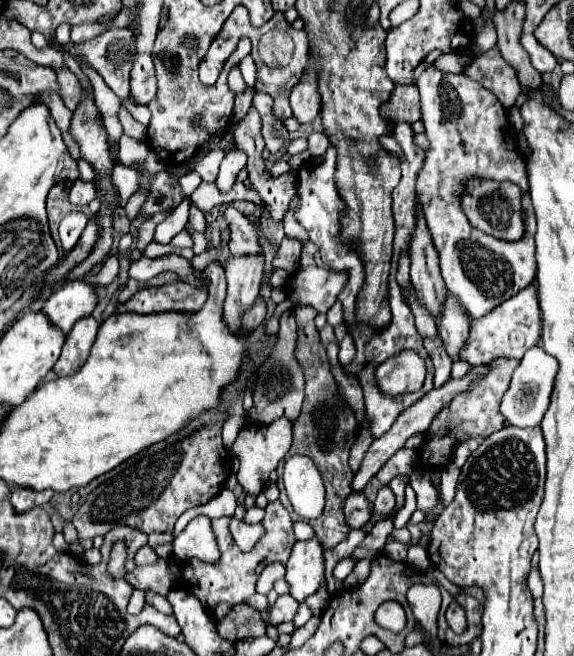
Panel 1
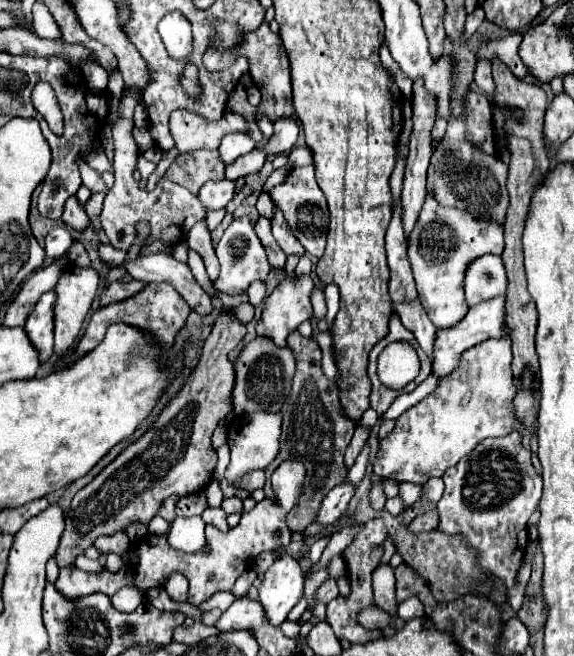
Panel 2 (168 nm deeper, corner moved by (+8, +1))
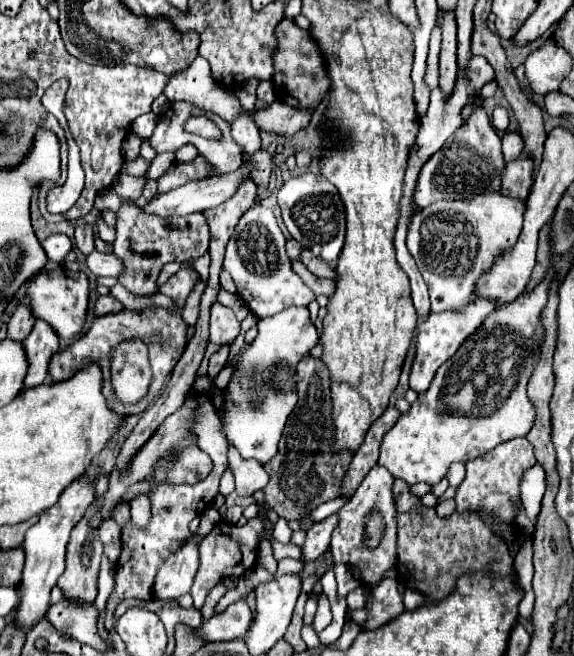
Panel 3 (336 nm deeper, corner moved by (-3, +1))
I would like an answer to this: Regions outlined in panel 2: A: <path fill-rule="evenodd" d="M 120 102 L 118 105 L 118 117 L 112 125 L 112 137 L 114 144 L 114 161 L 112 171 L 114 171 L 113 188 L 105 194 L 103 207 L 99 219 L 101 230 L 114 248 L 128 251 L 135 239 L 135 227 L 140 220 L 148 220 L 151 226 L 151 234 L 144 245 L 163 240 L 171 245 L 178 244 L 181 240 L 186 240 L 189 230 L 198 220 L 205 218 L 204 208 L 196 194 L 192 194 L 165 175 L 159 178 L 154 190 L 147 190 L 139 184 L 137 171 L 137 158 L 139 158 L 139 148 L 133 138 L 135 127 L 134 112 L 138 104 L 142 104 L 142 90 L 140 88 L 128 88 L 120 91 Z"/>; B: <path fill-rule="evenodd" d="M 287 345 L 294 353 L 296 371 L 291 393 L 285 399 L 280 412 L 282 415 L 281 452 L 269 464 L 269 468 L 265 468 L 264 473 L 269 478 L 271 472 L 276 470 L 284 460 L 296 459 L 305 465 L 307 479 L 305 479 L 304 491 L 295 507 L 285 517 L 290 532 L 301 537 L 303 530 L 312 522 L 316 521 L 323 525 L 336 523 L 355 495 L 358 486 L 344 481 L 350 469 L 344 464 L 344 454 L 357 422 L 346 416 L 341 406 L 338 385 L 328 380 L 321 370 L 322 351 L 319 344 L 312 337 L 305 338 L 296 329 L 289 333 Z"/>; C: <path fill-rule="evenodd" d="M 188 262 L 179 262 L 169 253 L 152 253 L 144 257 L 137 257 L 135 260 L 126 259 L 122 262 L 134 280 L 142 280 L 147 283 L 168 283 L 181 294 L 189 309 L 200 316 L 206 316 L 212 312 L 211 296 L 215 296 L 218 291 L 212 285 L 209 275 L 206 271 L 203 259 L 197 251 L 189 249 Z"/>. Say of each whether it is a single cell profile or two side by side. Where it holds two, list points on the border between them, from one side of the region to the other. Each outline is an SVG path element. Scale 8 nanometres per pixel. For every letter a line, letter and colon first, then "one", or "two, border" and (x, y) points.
A: one
B: two, border (343, 482), (338, 483), (323, 498), (316, 520)
C: two, border (189, 262), (192, 275), (210, 296)

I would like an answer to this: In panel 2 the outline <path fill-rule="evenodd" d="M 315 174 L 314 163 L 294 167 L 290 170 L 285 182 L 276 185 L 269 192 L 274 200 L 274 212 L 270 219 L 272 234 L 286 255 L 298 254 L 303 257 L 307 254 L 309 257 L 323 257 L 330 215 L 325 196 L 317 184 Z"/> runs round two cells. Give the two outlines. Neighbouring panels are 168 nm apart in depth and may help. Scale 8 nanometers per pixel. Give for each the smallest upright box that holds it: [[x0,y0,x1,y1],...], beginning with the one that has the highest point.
[[269,163,330,257],[270,203,306,257]]

